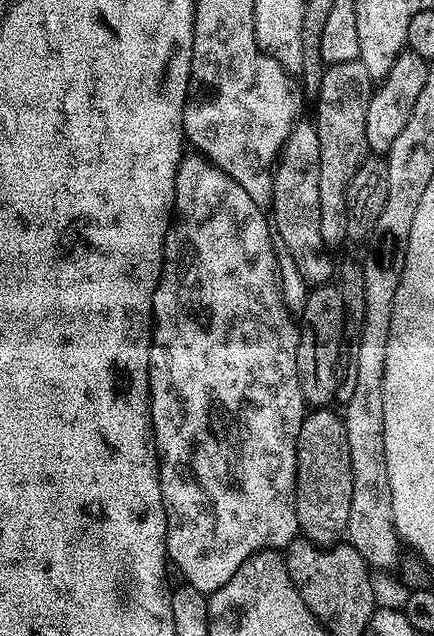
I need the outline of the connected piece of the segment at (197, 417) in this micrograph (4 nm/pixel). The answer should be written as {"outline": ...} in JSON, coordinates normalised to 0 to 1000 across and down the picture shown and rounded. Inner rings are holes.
{"outline":[[[431,242],[431,244],[424,244],[424,248],[422,248],[422,252],[419,252],[419,253],[417,253],[417,255],[415,255],[415,258],[412,258],[412,264],[410,264],[410,266],[408,266],[408,280],[406,280],[406,281],[403,281],[403,332],[401,332],[401,335],[399,335],[399,344],[396,344],[396,349],[394,349],[394,360],[392,360],[392,362],[387,362],[387,365],[385,365],[385,373],[382,373],[382,374],[380,374],[380,387],[378,387],[378,388],[376,388],[376,429],[373,429],[373,431],[371,431],[371,437],[369,437],[369,439],[366,439],[366,448],[364,448],[364,450],[362,450],[362,456],[359,456],[359,458],[357,458],[357,461],[355,461],[355,462],[353,462],[353,481],[350,481],[350,483],[348,483],[348,502],[350,502],[350,505],[353,505],[353,508],[350,508],[350,513],[348,513],[348,675],[350,675],[350,676],[355,676],[355,678],[357,678],[357,709],[359,709],[359,711],[364,711],[364,714],[366,714],[366,763],[369,763],[369,764],[371,764],[371,777],[373,777],[373,778],[376,778],[376,794],[378,794],[378,796],[380,796],[380,802],[382,802],[382,803],[385,803],[385,877],[387,877],[387,882],[392,882],[392,885],[394,885],[394,887],[396,887],[396,888],[401,888],[401,892],[403,892],[403,887],[406,887],[406,890],[408,890],[408,892],[412,892],[412,899],[415,899],[415,903],[417,903],[417,904],[422,904],[422,907],[419,907],[419,910],[422,910],[422,912],[424,912],[424,914],[426,914],[426,915],[429,915],[429,917],[431,917],[431,918],[433,918],[433,920],[435,920],[435,921],[445,921],[445,923],[447,923],[447,925],[452,925],[452,926],[454,926],[454,929],[456,929],[456,931],[463,931],[463,932],[470,932],[470,934],[484,934],[484,932],[491,932],[491,931],[498,931],[498,929],[500,929],[500,926],[502,926],[502,925],[507,925],[507,923],[509,923],[509,921],[518,921],[518,918],[521,918],[521,917],[523,917],[523,915],[528,915],[528,909],[537,909],[537,903],[546,903],[546,896],[548,896],[548,895],[551,895],[551,892],[555,892],[555,888],[560,888],[560,887],[562,887],[562,885],[565,885],[565,884],[567,884],[567,882],[569,882],[569,879],[571,879],[571,877],[574,877],[574,876],[576,876],[576,874],[581,874],[581,873],[583,873],[583,871],[592,871],[592,869],[594,869],[594,868],[601,868],[601,866],[608,866],[608,865],[652,865],[652,863],[659,863],[659,860],[661,860],[661,857],[666,857],[666,855],[671,855],[671,854],[675,854],[675,852],[677,852],[677,851],[680,851],[680,849],[682,849],[682,847],[684,847],[684,844],[687,844],[687,843],[689,843],[689,841],[691,841],[691,833],[689,833],[689,822],[687,822],[687,821],[684,821],[684,802],[682,802],[682,800],[680,800],[680,763],[677,763],[677,759],[675,759],[675,745],[677,745],[677,742],[680,742],[680,741],[682,741],[682,739],[684,739],[684,682],[694,682],[694,664],[696,664],[696,662],[698,662],[698,657],[700,657],[700,653],[703,653],[703,637],[700,637],[700,632],[698,632],[698,621],[696,621],[696,619],[694,619],[694,601],[691,601],[691,599],[689,599],[689,596],[687,596],[687,594],[684,594],[684,544],[687,544],[687,542],[689,542],[689,511],[687,511],[687,508],[684,508],[684,503],[682,503],[682,498],[680,498],[680,497],[677,497],[677,495],[675,495],[675,492],[673,492],[673,489],[671,489],[671,486],[668,486],[668,484],[664,484],[664,483],[661,483],[661,478],[659,478],[659,475],[654,475],[654,472],[652,472],[652,451],[647,451],[647,450],[645,450],[645,448],[643,448],[643,420],[641,420],[641,418],[638,418],[638,412],[636,412],[636,410],[634,410],[634,398],[636,398],[636,395],[638,395],[638,384],[636,384],[636,379],[634,379],[634,377],[631,377],[631,376],[629,376],[629,358],[627,358],[627,354],[624,354],[624,352],[622,352],[622,351],[620,351],[620,340],[618,340],[618,335],[615,335],[615,333],[613,333],[613,332],[608,332],[608,329],[604,329],[604,327],[597,327],[597,325],[594,325],[594,324],[592,324],[592,318],[583,318],[583,311],[574,311],[574,305],[565,305],[565,299],[555,299],[555,292],[546,292],[546,286],[537,286],[537,280],[528,280],[528,274],[518,274],[518,272],[516,272],[516,270],[512,270],[512,267],[507,267],[507,264],[505,264],[505,263],[502,263],[502,261],[500,261],[500,259],[495,259],[495,258],[491,258],[491,256],[486,256],[486,253],[484,253],[484,252],[479,252],[479,250],[477,250],[477,247],[475,247],[475,245],[470,245],[470,244],[465,244],[465,242]]]}

